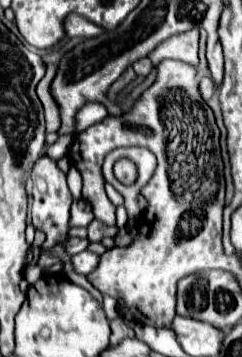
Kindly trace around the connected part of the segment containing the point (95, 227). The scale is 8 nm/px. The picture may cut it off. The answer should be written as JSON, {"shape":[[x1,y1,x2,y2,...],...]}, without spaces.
{"shape":[[93,220,91,224,89,224,89,240,91,242,99,242,103,236,113,236,115,234,115,230,111,230,107,224,103,224,101,220]]}

